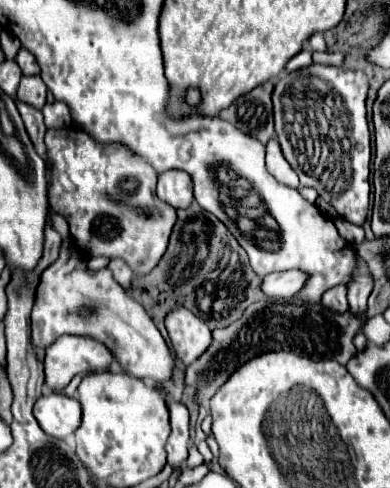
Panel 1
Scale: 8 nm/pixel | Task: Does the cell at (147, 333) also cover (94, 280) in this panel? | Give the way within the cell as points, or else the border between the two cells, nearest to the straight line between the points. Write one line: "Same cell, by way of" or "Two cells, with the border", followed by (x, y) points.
Same cell, by way of (141, 330), (101, 299)

